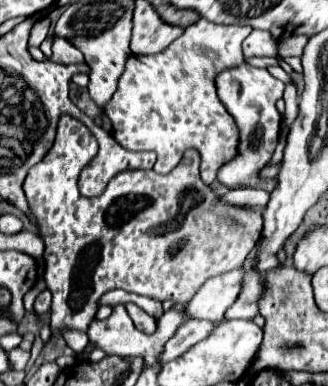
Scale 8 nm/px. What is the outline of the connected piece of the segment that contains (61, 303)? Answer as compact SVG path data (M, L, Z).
M63 115L57 125L53 147L43 161L29 171L23 183L29 211L35 217L37 231L45 243L43 281L53 295L53 335L63 335L65 329L87 331L87 325L95 319L99 297L109 289L125 289L157 301L187 305L207 279L239 269L263 231L263 217L259 211L225 205L209 185L201 181L199 153L195 149L185 151L181 163L167 175L159 175L153 169L125 171L119 173L99 197L87 199L79 193L77 179L81 169L91 163L97 152L98 143L91 131L81 121Z

